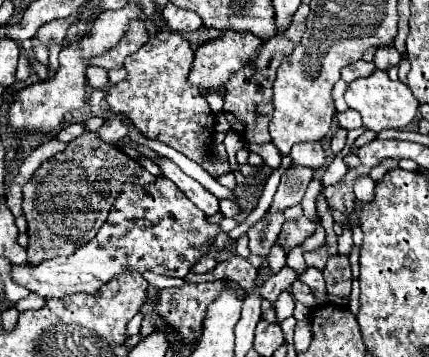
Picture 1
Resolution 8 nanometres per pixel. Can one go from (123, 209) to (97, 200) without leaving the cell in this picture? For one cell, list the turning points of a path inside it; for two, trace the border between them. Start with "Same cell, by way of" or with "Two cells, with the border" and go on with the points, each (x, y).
Two cells, with the border (100, 230), (109, 218), (111, 209), (113, 209), (113, 205), (116, 203), (117, 195), (123, 192), (125, 185), (137, 185)

